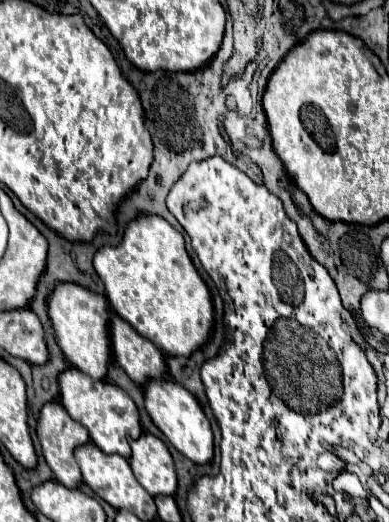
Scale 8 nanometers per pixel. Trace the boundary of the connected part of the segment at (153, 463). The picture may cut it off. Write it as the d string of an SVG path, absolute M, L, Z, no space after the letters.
M143 433L139 439L133 439L131 449L131 471L149 495L173 495L177 489L177 475L167 445L159 437Z

